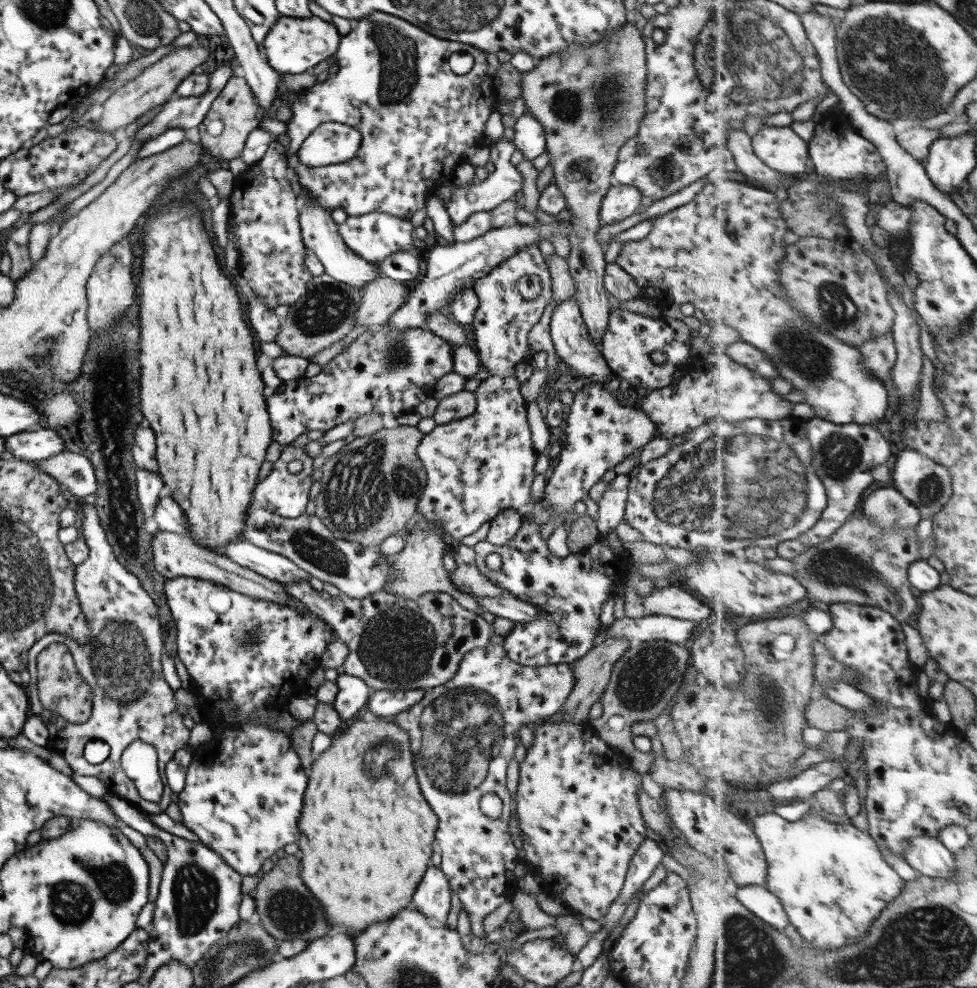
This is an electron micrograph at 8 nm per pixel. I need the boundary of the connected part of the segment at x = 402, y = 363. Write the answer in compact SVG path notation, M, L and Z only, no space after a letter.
M385 326L370 328L323 365L316 376L301 376L299 380L285 381L277 387L274 396L267 401L271 440L289 445L299 434L309 430L326 431L367 414L392 414L397 417L414 410L420 402L430 397L437 380L452 370L451 345L429 330L415 328L397 331Z

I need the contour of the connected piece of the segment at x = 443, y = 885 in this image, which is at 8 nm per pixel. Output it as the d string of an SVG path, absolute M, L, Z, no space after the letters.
M430 864L412 894L411 901L423 916L443 922L449 911L449 890L447 878L442 870Z

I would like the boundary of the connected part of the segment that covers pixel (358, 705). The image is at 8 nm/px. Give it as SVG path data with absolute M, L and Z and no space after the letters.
M345 673L338 675L334 683L337 685L337 692L335 700L331 702L333 708L342 719L353 718L368 701L371 687L363 679Z

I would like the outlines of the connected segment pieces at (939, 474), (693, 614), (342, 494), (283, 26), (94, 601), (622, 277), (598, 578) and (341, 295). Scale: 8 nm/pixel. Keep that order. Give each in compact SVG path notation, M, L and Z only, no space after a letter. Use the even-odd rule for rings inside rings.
M905 448L897 457L892 474L893 486L917 508L921 509L921 518L933 520L934 516L943 510L943 507L953 496L953 477L945 465L935 461L933 457L925 455L915 449Z
M671 584L655 588L648 595L641 597L640 603L649 614L693 620L698 624L705 623L713 617L709 614L711 608L707 606L708 603Z
M397 425L394 428L381 428L373 434L367 436L355 437L351 442L345 444L337 452L333 453L330 457L327 457L325 462L319 468L322 472L322 475L319 478L319 492L314 500L314 515L321 520L323 525L331 531L331 535L334 538L347 540L349 542L357 542L362 546L372 546L379 545L382 541L385 541L389 536L403 534L403 527L405 526L407 520L415 514L417 511L417 502L420 499L420 496L423 492L423 488L426 483L426 474L419 457L417 456L415 448L419 444L421 438L423 438L423 433L421 433L417 427L414 426L405 426Z
M311 15L309 18L280 16L262 40L266 62L281 74L301 74L314 68L319 62L331 57L337 50L341 36L331 22Z
M73 496L70 503L79 514L80 537L86 540L89 548L87 558L74 568L75 595L89 627L89 642L79 646L67 634L47 632L29 647L26 670L30 682L22 685L28 700L29 714L41 718L49 735L46 748L61 755L73 773L94 777L103 784L107 795L128 802L145 813L163 813L171 802L164 767L177 750L188 745L190 730L181 723L182 716L175 708L174 690L171 690L162 675L164 648L157 609L141 587L139 579L115 559L111 546L106 542L104 530L99 526L94 505L83 502L83 497ZM53 643L68 648L79 677L91 687L91 714L85 722L70 723L57 714L44 713L35 695L36 656ZM135 740L155 748L162 783L162 796L158 802L143 800L121 769L120 755ZM92 741L105 742L109 746L109 757L100 764L89 764L83 757L83 746Z
M615 262L604 264L602 284L604 290L617 299L620 304L641 298L634 279L626 274Z
M523 518L520 527L511 540L504 546L494 546L489 542L477 542L472 548L475 551L475 564L487 579L497 583L499 587L513 593L515 598L527 603L533 603L535 609L539 611L539 616L531 622L513 622L513 630L503 637L502 645L505 655L513 662L523 666L543 666L546 664L571 664L579 657L583 656L593 647L593 638L597 634L599 627L599 613L601 605L609 596L610 587L623 585L625 572L630 569L627 564L629 559L625 552L614 553L599 538L587 550L577 554L567 554L565 557L555 557L546 550L546 542L539 538L541 524L527 522ZM489 554L501 559L501 567L497 571L490 571L484 568L484 560Z
M324 272L312 276L306 285L306 292L280 322L279 334L274 341L284 354L300 356L306 359L329 348L341 340L356 324L355 313L361 304L361 288L345 285L331 279Z

